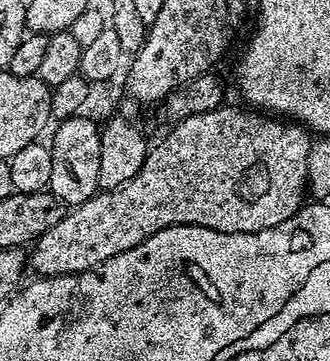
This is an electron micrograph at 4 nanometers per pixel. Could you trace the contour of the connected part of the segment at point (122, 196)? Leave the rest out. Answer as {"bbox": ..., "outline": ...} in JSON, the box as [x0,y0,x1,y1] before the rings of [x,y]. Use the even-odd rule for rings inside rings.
{"bbox":[31,107,311,278],"outline":[[[222,107],[211,109],[206,113],[193,114],[176,122],[172,126],[173,130],[154,149],[152,146],[146,152],[143,167],[139,167],[139,171],[134,177],[127,179],[125,183],[114,189],[103,189],[94,193],[81,205],[72,206],[68,212],[61,216],[59,223],[55,223],[55,227],[51,227],[51,231],[47,231],[42,237],[37,238],[35,242],[37,250],[31,253],[32,272],[34,269],[37,272],[34,274],[38,278],[43,278],[62,277],[68,273],[82,273],[84,269],[94,269],[99,263],[103,263],[139,243],[143,243],[151,235],[155,235],[172,225],[202,225],[208,229],[223,231],[224,233],[254,233],[255,231],[270,229],[287,219],[291,219],[291,215],[295,215],[301,210],[301,206],[307,197],[309,183],[307,179],[307,151],[311,140],[310,130],[292,119],[282,119],[277,115],[266,115],[264,112],[254,111],[249,107],[244,108],[228,109],[228,107]]]}

